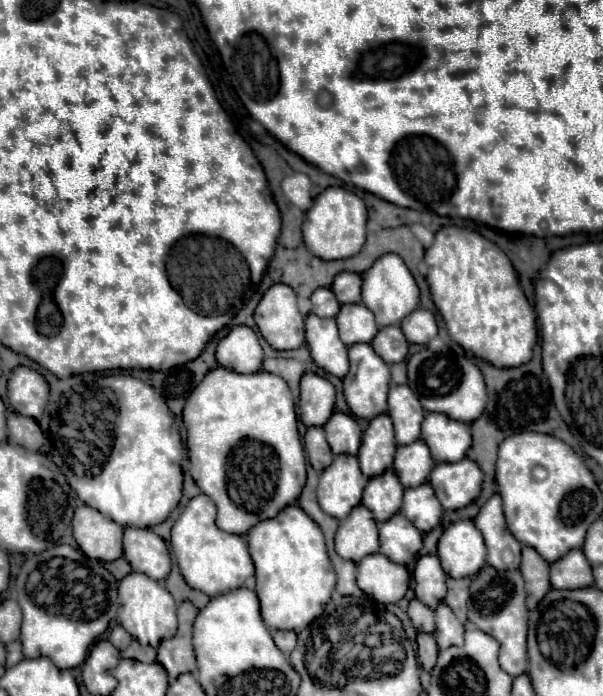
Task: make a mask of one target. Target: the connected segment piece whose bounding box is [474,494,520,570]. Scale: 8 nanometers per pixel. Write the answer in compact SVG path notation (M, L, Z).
M494 494L480 514L474 518L476 528L482 532L486 548L488 548L488 564L500 570L518 568L518 540L508 532L504 512L502 512L502 500L498 494Z

